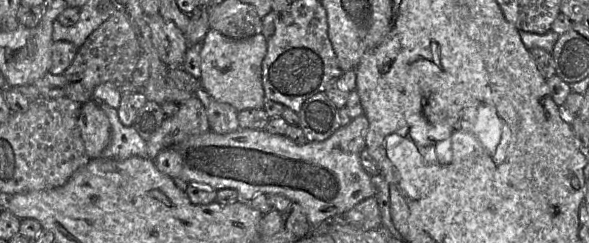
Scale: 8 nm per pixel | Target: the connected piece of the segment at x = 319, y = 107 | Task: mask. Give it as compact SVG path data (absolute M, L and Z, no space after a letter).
M317 93L304 102L297 113L298 126L308 142L321 142L341 128L338 109L325 93Z

